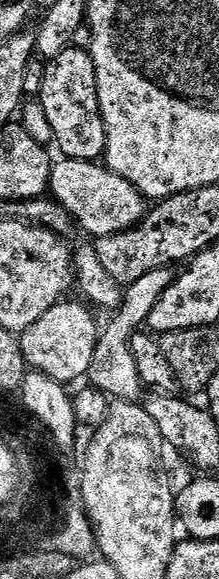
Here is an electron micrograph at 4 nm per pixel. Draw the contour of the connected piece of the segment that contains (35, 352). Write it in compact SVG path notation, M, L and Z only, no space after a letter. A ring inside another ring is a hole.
M62 300L61 304L51 307L51 311L47 311L39 323L35 323L19 337L26 366L62 383L77 381L80 377L82 380L88 374L99 332L99 324L89 314L90 308L86 304L79 305L69 300Z

